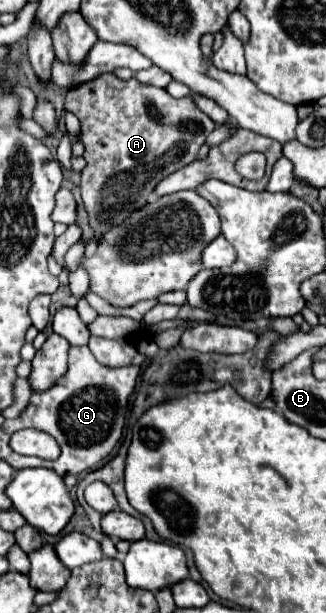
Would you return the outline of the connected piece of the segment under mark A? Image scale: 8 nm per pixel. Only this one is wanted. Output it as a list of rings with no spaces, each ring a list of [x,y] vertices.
[[[102,74],[96,80],[68,90],[64,98],[64,110],[72,112],[82,124],[80,142],[84,144],[84,158],[88,164],[82,170],[80,194],[88,212],[88,224],[98,236],[114,226],[120,226],[134,210],[140,210],[140,206],[148,204],[154,186],[162,178],[196,160],[206,136],[216,128],[216,124],[202,110],[198,110],[190,96],[176,100],[164,88],[140,84],[136,78],[120,80],[114,74]]]

